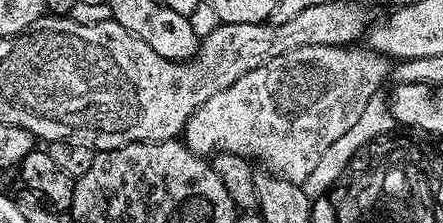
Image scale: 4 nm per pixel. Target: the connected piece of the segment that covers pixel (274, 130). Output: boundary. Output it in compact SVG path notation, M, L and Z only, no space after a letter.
M311 45L301 46L300 49L289 50L280 57L273 58L264 65L258 66L257 69L249 71L244 77L237 79L231 86L221 90L217 94L213 94L213 98L209 98L209 102L201 102L201 106L197 106L197 110L189 118L189 122L183 128L181 133L182 143L186 144L190 152L195 152L204 158L216 156L218 152L228 152L229 154L237 154L245 156L251 162L257 162L267 165L266 171L274 176L277 180L288 180L297 185L302 185L305 178L309 178L311 173L317 166L321 154L325 154L326 148L333 146L333 142L337 142L337 138L341 138L341 134L346 134L353 127L353 122L357 122L357 118L361 118L361 114L365 110L367 104L372 103L376 99L375 95L379 92L379 87L389 80L389 60L386 55L378 52L372 52L366 46L346 46L339 47L337 45Z

